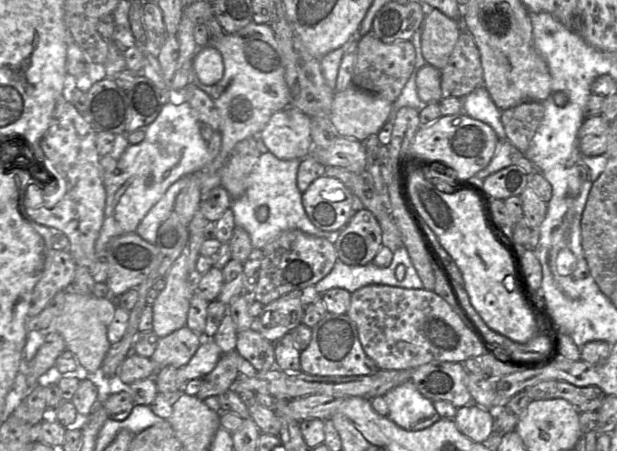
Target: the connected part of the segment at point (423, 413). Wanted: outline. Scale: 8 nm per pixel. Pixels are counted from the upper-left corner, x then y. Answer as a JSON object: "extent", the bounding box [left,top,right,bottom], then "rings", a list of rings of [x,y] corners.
{"extent":[383,380,441,431],"rings":[[[411,380],[391,389],[383,397],[389,408],[387,417],[405,430],[419,431],[441,418],[433,401],[424,397]]]}

